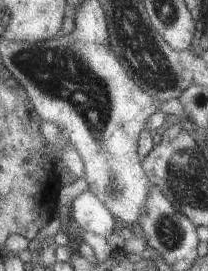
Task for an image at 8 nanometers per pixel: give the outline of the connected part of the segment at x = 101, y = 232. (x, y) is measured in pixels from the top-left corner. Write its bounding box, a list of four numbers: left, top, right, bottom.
[69,190,117,237]

